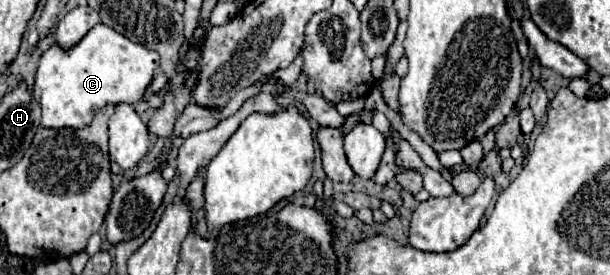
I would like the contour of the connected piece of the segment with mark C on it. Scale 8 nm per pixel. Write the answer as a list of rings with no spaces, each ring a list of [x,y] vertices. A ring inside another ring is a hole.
[[[98,23],[70,51],[52,45],[38,63],[34,97],[42,105],[42,127],[88,127],[94,113],[108,103],[138,103],[158,69],[160,55],[140,43],[130,41],[118,31]]]

